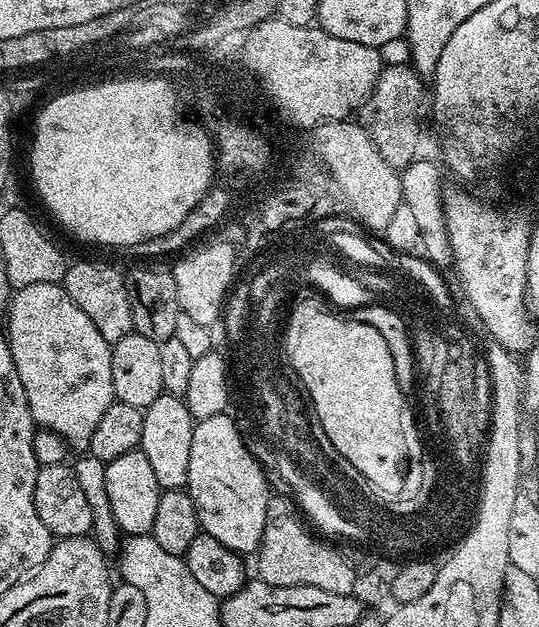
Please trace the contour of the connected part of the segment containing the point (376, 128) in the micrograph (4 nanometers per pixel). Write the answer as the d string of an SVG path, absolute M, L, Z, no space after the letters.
M390 64L383 69L376 84L374 93L369 94L364 100L368 108L361 105L359 109L364 111L364 119L359 124L368 124L364 131L374 142L378 154L384 152L382 158L390 167L397 170L405 169L409 163L417 159L420 148L420 107L426 104L426 84L419 72L408 64Z

